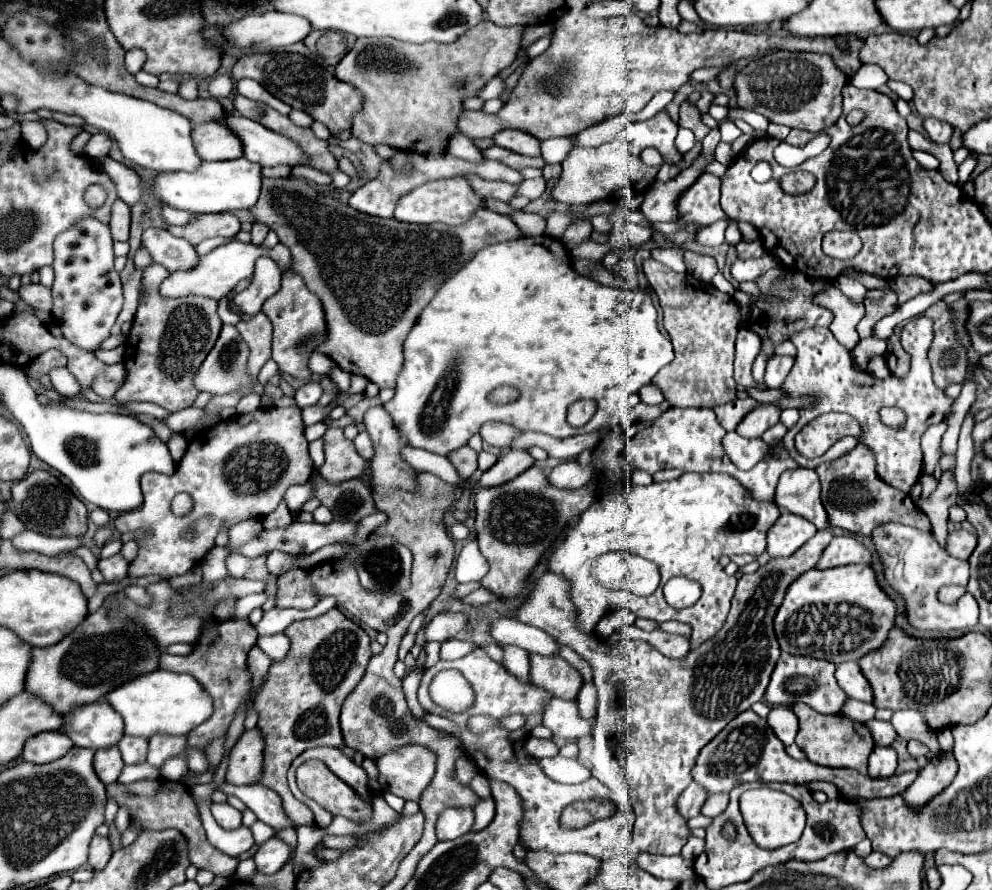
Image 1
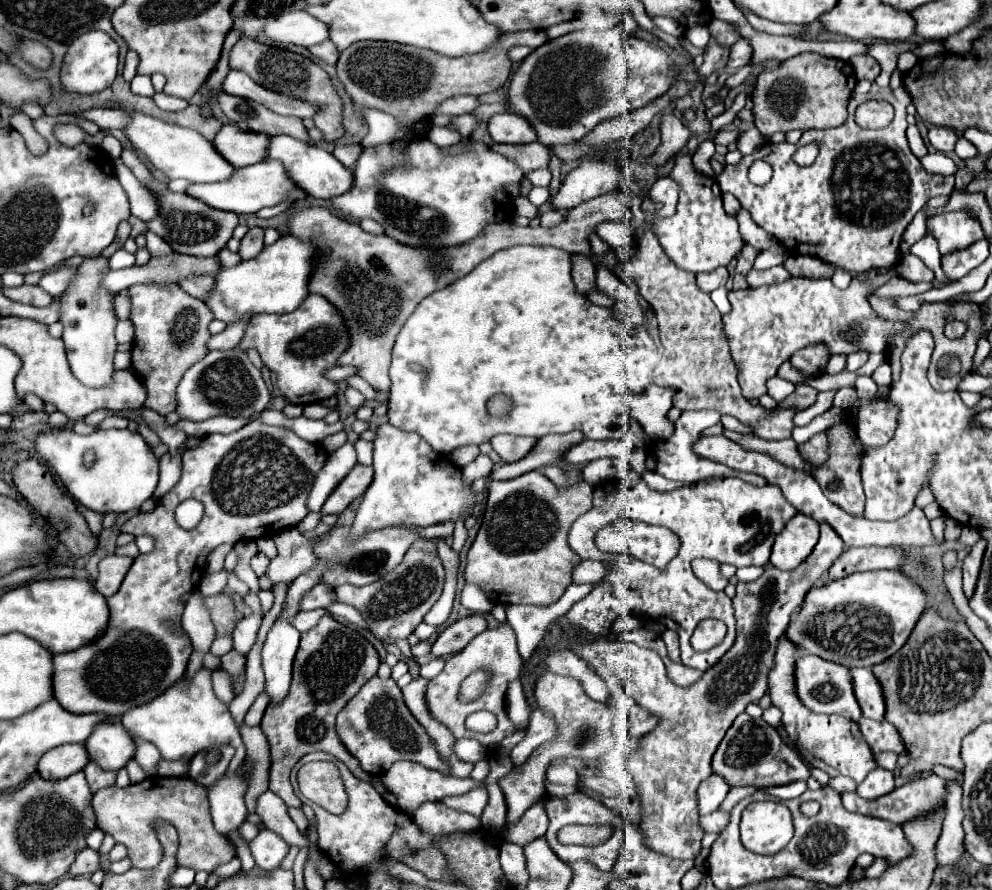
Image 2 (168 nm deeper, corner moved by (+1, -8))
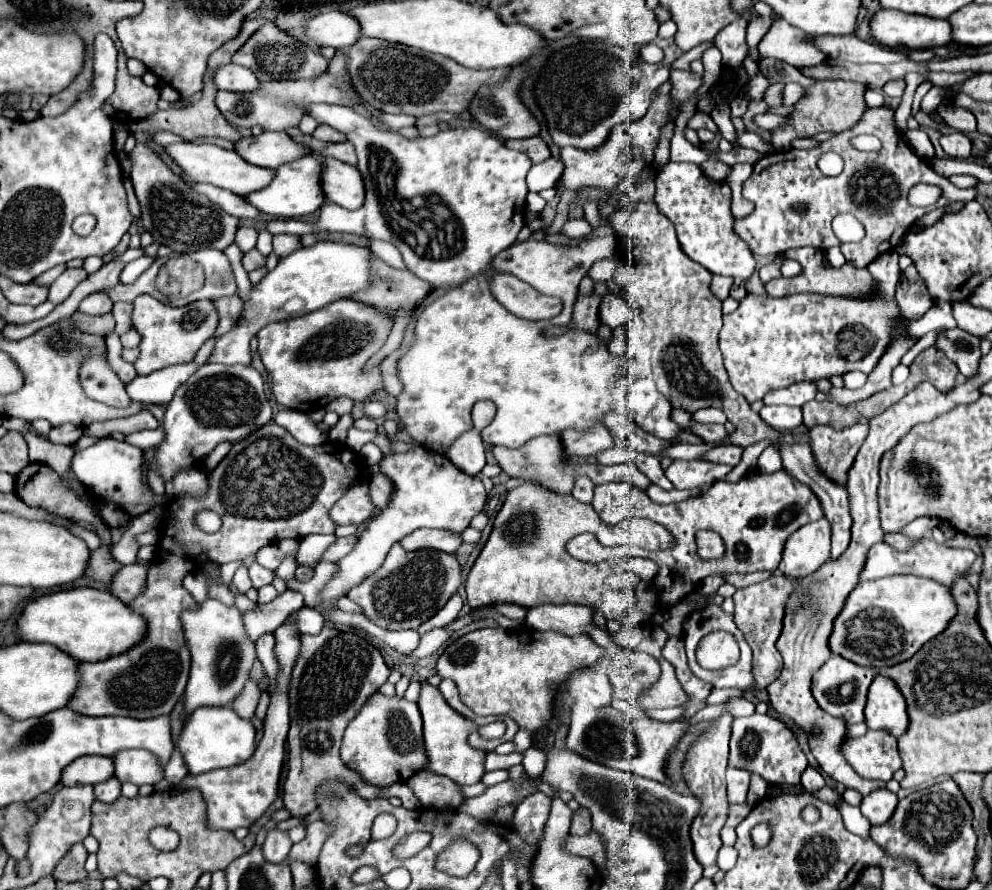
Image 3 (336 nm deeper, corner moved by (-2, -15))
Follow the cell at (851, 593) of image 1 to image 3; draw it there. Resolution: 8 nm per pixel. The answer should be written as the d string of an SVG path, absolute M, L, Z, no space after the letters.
M897 575L875 581L861 581L847 597L847 603L835 619L829 647L835 655L853 659L869 667L893 667L911 659L927 641L943 633L957 615L957 603L951 589L915 575Z

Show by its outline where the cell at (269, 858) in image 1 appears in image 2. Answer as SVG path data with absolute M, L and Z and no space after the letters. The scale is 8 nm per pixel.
M262 828L260 834L252 840L250 850L252 850L252 856L256 860L256 866L266 870L266 872L272 872L272 870L280 868L282 860L286 858L288 844L278 834Z

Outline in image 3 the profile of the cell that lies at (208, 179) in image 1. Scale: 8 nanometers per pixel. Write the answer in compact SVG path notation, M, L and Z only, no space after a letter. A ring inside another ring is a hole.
M307 155L299 161L285 163L283 167L279 167L271 185L267 185L263 191L247 195L245 199L249 203L253 203L259 211L263 211L267 215L283 217L283 219L289 219L289 217L297 219L297 217L303 217L303 215L311 215L311 213L305 213L305 211L317 211L325 203L325 193L321 189L321 173L323 173L321 161L315 155ZM273 209L283 211L283 213L275 213Z

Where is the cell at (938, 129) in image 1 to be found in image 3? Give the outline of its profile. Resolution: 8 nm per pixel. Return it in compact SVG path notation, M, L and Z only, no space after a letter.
M961 131L943 135L941 137L941 147L945 149L945 153L949 157L957 157L957 159L971 157L971 139Z

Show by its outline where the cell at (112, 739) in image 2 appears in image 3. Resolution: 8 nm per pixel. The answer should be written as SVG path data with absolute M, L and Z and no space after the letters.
M143 749L121 751L113 759L115 759L115 777L121 783L131 781L137 787L141 787L141 785L155 785L163 779L161 761L149 751Z

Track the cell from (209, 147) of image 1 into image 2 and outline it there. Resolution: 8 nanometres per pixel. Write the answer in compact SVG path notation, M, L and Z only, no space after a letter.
M224 124L212 140L216 152L228 160L234 168L256 164L264 160L264 148L268 146L268 136L244 132L234 124Z

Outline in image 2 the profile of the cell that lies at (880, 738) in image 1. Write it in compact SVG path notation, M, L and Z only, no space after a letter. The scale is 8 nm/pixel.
M880 752L880 754L876 754L876 762L878 762L878 766L890 768L890 770L894 770L896 760L898 760L898 754L896 754L896 752Z

